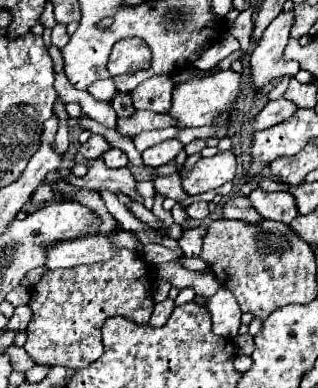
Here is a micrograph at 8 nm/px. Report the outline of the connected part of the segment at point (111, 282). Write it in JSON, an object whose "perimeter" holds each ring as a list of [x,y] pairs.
{"perimeter":[[[119,248],[119,252],[109,262],[97,262],[75,268],[59,268],[47,270],[43,278],[29,290],[29,308],[33,310],[33,320],[27,326],[27,342],[25,350],[37,364],[47,366],[65,366],[71,370],[79,370],[89,366],[99,358],[101,346],[101,326],[111,316],[125,316],[133,322],[147,324],[153,312],[153,266],[147,264],[141,252],[131,252],[127,248]]]}

